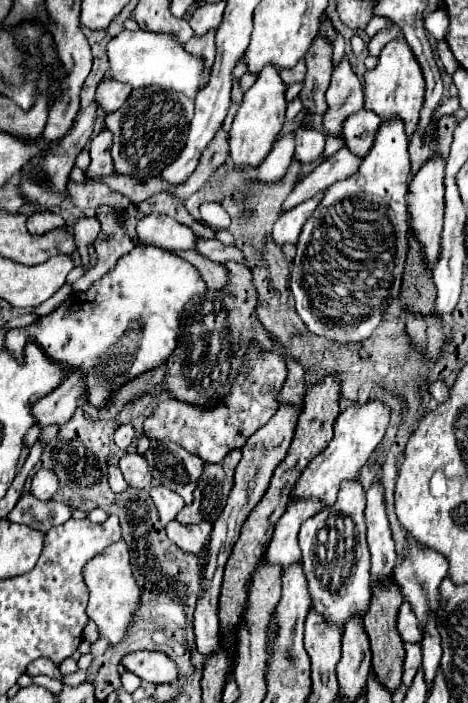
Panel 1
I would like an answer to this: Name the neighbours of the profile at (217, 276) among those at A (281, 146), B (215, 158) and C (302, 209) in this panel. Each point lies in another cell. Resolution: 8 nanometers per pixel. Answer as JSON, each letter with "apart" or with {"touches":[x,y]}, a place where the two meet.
{"A":"apart","B":"apart","C":"apart"}

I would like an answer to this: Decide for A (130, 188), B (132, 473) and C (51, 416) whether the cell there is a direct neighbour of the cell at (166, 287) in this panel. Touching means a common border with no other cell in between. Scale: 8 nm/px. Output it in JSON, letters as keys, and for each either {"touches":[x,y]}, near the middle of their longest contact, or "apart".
{"A":"apart","B":"apart","C":{"touches":[84,379]}}

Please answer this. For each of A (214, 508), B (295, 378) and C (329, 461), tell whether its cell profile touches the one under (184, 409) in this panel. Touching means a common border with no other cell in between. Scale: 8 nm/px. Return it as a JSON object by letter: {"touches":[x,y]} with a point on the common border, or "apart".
{"A":{"touches":[224,459]},"B":{"touches":[285,379]},"C":"apart"}

